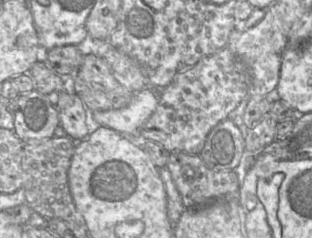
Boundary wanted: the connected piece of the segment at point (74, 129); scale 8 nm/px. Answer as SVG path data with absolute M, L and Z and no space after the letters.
M61 92L57 96L56 107L59 111L60 126L67 136L74 141L80 141L89 135L86 125L86 107L75 92Z

